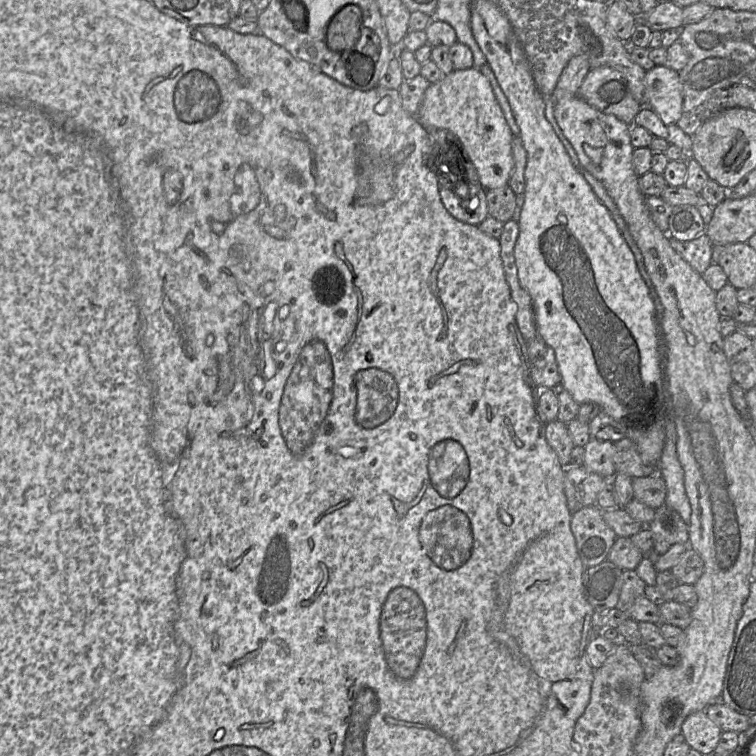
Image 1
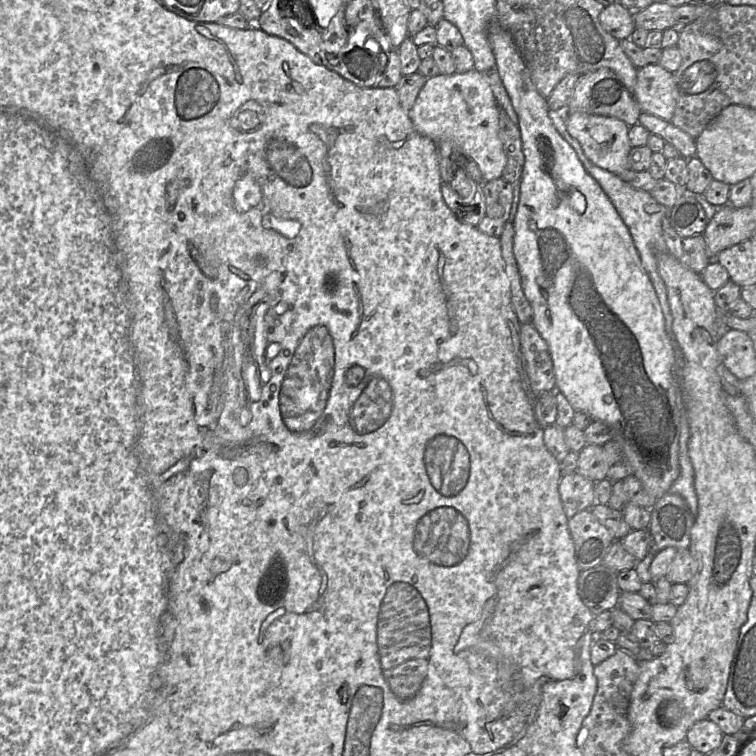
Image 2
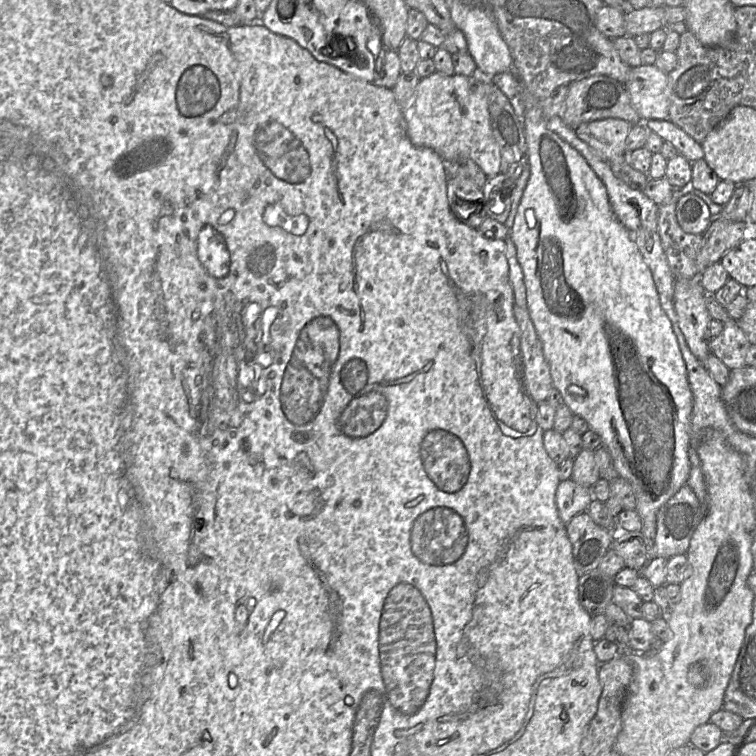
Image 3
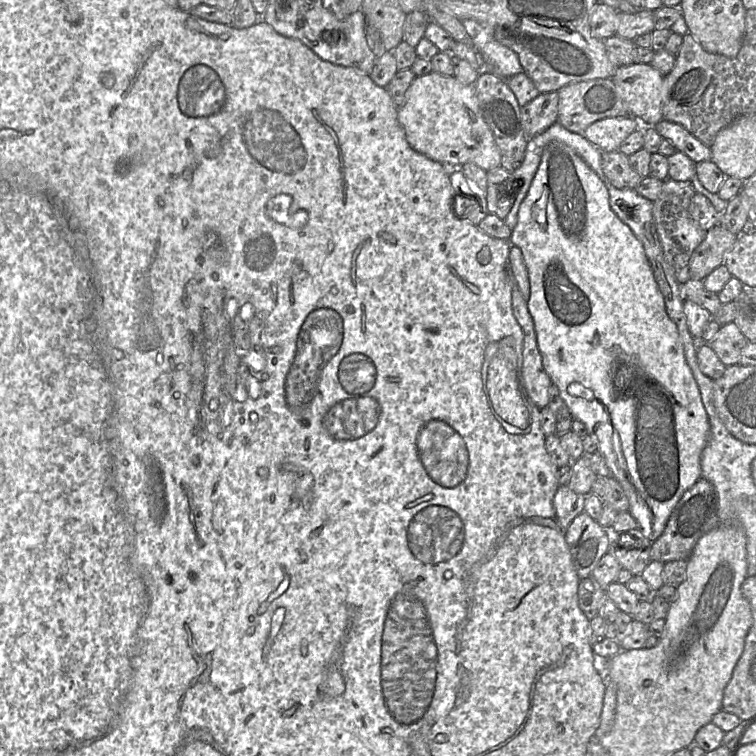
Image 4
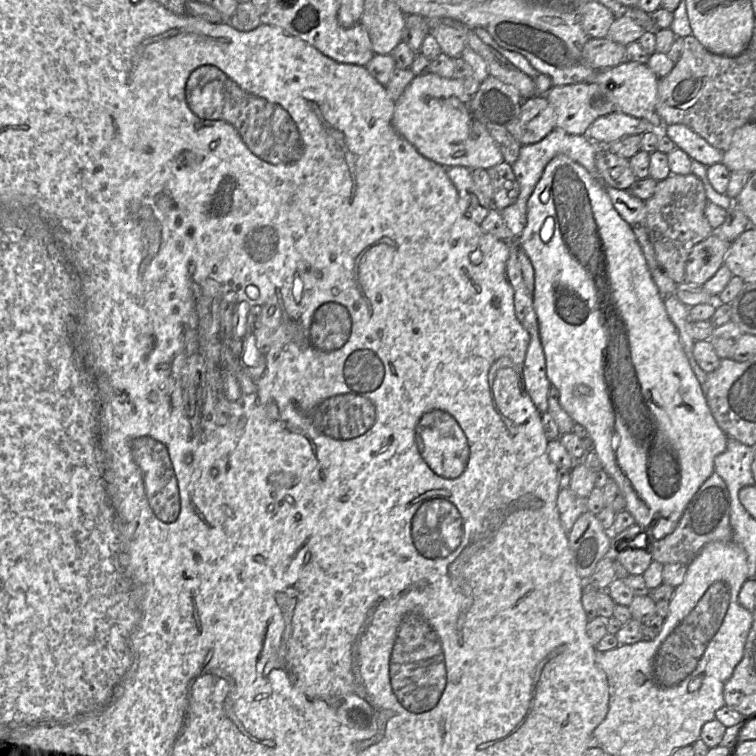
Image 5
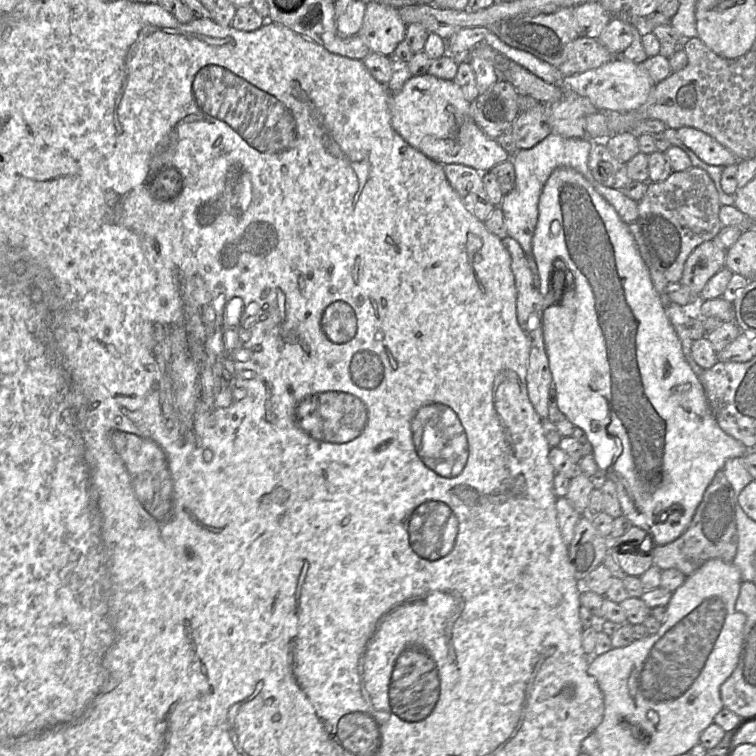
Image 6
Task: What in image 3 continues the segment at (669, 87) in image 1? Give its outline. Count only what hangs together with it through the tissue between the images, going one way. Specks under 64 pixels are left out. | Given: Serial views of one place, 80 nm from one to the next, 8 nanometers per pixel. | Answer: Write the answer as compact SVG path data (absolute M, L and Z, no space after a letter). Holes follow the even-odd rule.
M642 64L631 68L624 86L632 106L641 117L641 123L668 119L668 74L655 65Z

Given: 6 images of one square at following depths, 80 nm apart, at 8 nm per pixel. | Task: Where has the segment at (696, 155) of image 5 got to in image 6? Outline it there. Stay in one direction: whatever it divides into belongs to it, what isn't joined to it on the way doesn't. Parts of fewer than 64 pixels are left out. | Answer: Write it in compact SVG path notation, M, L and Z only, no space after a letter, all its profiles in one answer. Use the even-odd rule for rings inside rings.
M682 127L676 130L676 135L706 164L726 167L739 162L731 151L700 130Z

